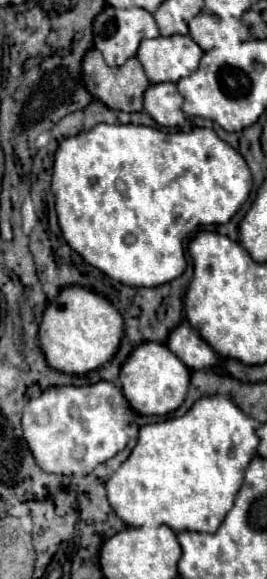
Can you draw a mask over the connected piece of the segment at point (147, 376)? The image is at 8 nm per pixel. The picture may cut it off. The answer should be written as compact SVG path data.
M140 343L120 369L120 385L130 407L142 415L166 415L178 409L186 397L190 369L162 343Z

